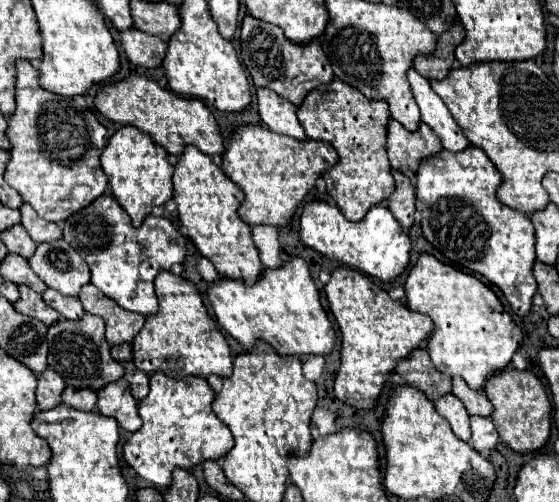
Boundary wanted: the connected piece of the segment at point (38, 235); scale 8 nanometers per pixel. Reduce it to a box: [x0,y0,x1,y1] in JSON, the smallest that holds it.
[19,204,61,244]

